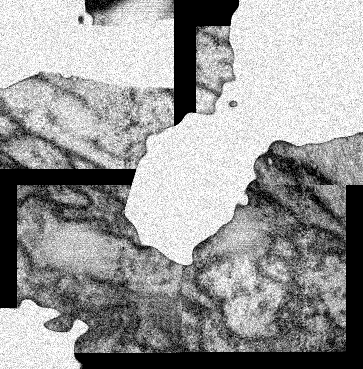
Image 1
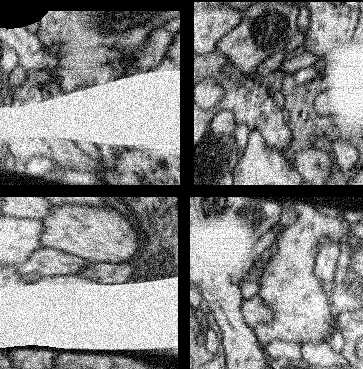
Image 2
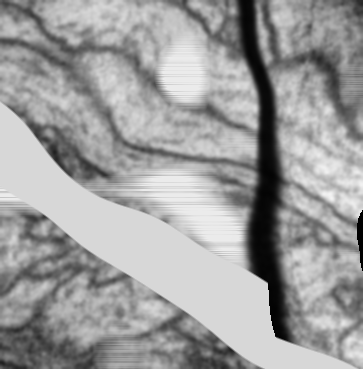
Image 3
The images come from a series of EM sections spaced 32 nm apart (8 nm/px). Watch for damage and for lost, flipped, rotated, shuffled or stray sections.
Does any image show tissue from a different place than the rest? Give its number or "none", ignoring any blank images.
2

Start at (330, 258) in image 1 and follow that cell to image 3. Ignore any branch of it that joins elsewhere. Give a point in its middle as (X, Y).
(310, 270)

